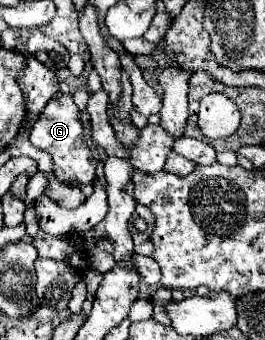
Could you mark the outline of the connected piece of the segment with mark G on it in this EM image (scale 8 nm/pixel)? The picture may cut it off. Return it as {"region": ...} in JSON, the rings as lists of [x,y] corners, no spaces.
{"region":[[[56,95],[58,99],[50,99],[48,107],[44,107],[40,119],[30,131],[30,141],[36,143],[36,147],[44,147],[54,157],[54,177],[60,183],[72,183],[72,185],[88,185],[94,181],[94,169],[98,161],[92,157],[90,149],[86,147],[82,139],[82,123],[80,123],[80,109],[72,101],[70,95]]]}

